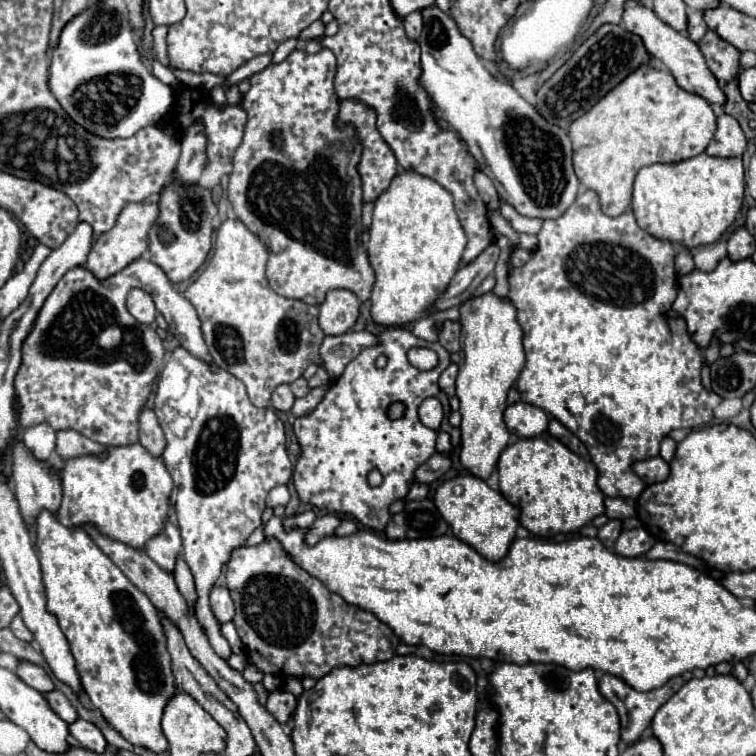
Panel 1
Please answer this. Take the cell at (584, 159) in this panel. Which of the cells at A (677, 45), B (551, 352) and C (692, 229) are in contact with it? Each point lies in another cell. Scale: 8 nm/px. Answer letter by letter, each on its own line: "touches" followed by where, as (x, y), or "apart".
A: touches (677, 83)
B: touches (600, 203)
C: touches (652, 164)

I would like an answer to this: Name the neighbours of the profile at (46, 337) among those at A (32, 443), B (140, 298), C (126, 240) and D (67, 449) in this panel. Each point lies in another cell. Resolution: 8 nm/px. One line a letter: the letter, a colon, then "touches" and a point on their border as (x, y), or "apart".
A: touches (41, 422)
B: touches (131, 314)
C: touches (112, 274)
D: touches (82, 434)

